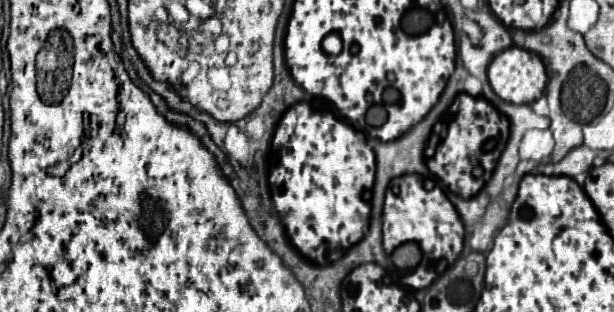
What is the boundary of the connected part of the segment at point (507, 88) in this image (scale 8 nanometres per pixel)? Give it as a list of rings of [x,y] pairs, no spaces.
[[[511,46],[511,48],[499,52],[491,60],[487,72],[489,72],[489,84],[491,84],[493,92],[501,100],[511,102],[511,104],[531,104],[531,102],[535,102],[543,94],[545,84],[547,84],[547,72],[545,72],[541,58],[535,52],[529,52],[529,50],[523,50],[523,48],[517,48],[517,46]]]

